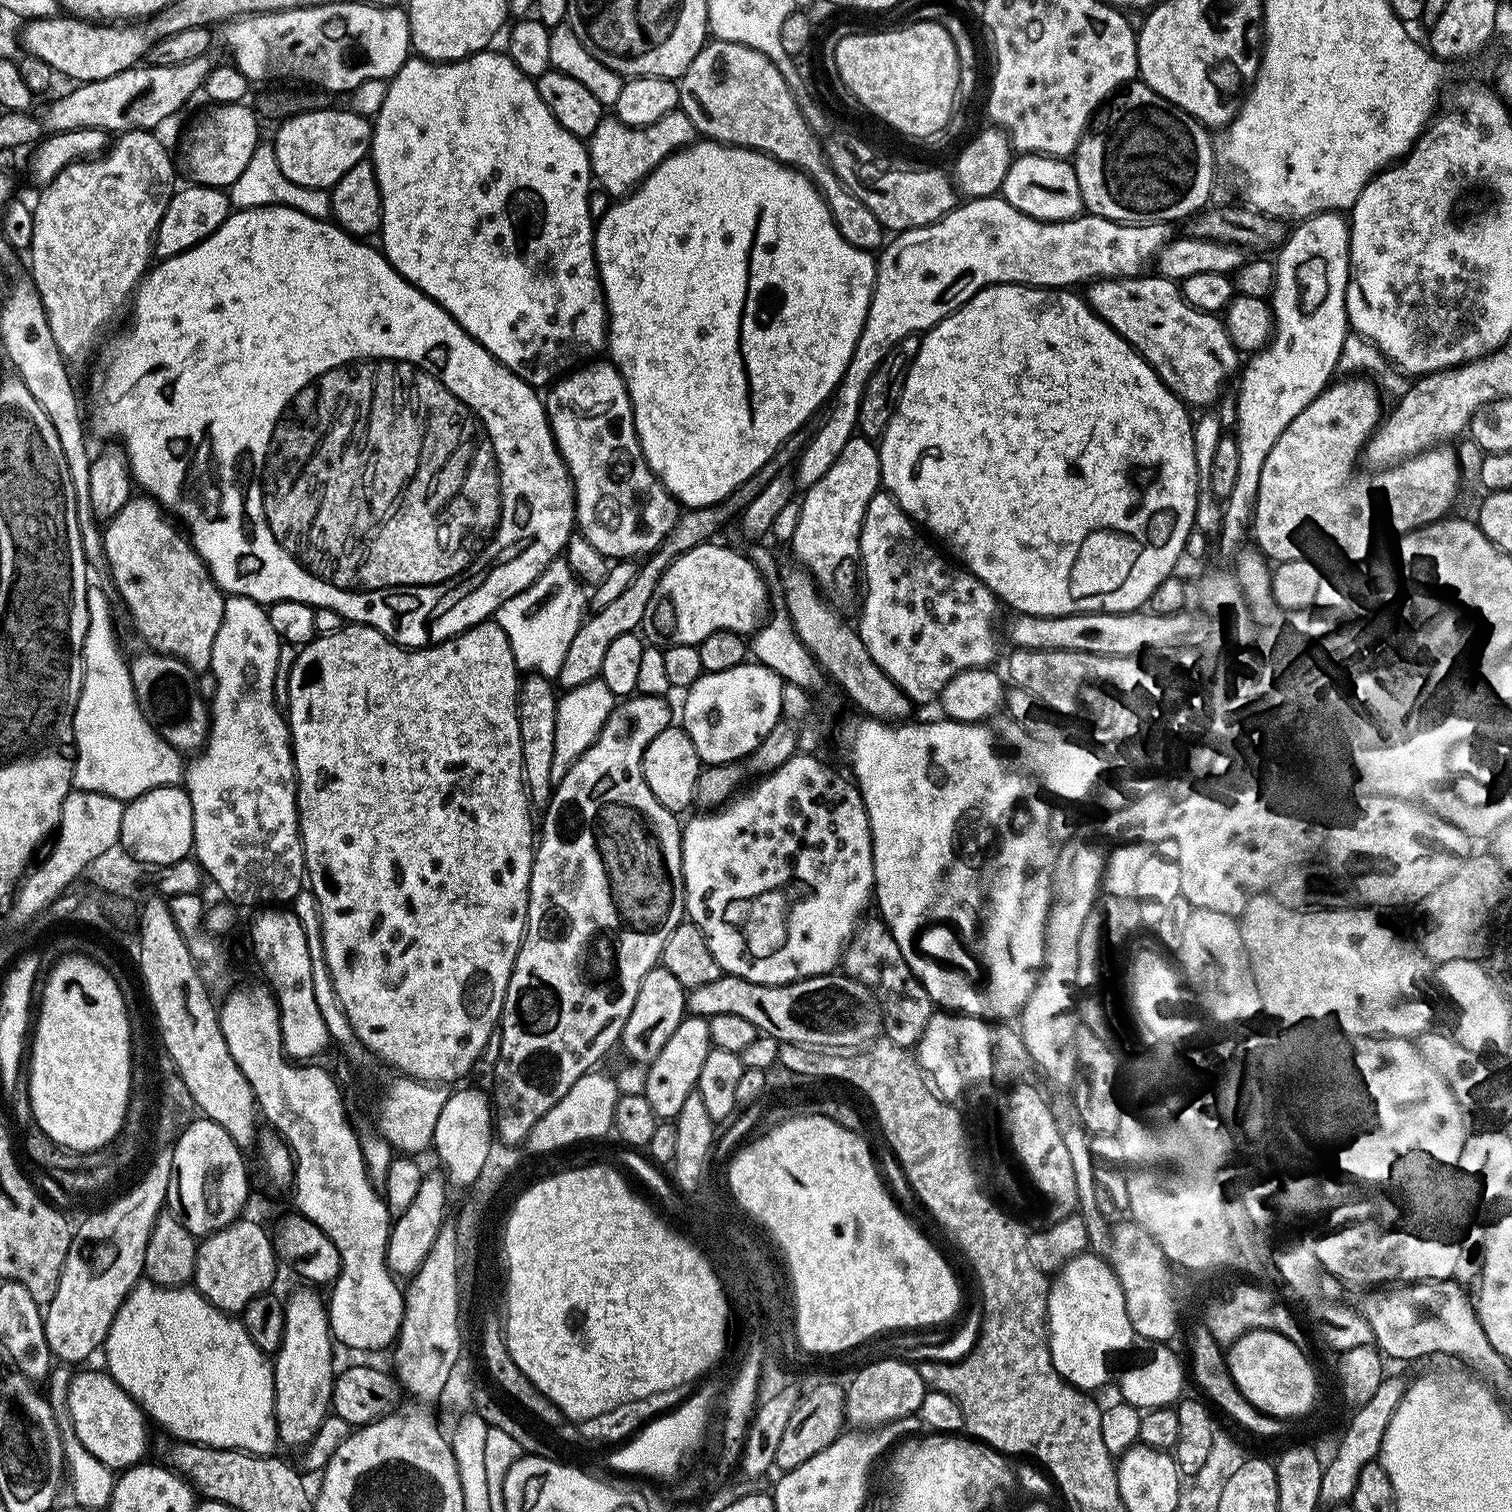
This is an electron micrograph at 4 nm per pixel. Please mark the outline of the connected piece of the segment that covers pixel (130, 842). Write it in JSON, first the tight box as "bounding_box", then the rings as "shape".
{"bounding_box":[119,785,193,868],"shape":[[[181,785],[156,787],[125,805],[119,845],[141,865],[161,868],[191,855],[193,830],[193,807],[188,792]]]}

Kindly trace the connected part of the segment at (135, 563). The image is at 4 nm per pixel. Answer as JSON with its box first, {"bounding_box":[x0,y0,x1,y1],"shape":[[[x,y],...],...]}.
{"bounding_box":[103,494,226,674],"shape":[[[147,494],[133,495],[126,506],[122,506],[122,510],[118,510],[118,514],[107,521],[103,534],[106,558],[110,562],[112,580],[116,583],[116,596],[128,607],[128,616],[137,634],[148,643],[145,645],[153,652],[186,662],[197,674],[209,671],[214,654],[214,637],[218,634],[218,626],[222,626],[226,596],[194,550],[192,541],[177,527],[173,517],[161,508],[158,501]]]}

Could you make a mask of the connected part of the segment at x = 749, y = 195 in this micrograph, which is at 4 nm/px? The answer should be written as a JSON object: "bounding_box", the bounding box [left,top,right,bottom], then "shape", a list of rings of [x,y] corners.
{"bounding_box":[595,138,877,509],"shape":[[[700,138],[687,148],[680,148],[674,154],[667,156],[646,179],[632,191],[631,194],[612,202],[612,205],[604,212],[604,217],[595,221],[596,229],[596,268],[600,271],[600,285],[604,291],[604,304],[608,308],[608,343],[606,345],[607,355],[611,363],[615,364],[617,370],[622,374],[626,382],[626,390],[630,394],[632,413],[634,414],[634,426],[640,439],[640,449],[650,466],[652,473],[660,479],[662,486],[671,496],[675,496],[677,504],[685,509],[705,508],[711,504],[722,504],[753,476],[774,453],[781,448],[794,433],[801,431],[804,423],[819,410],[825,407],[826,401],[835,393],[836,385],[839,384],[850,358],[854,354],[854,346],[858,342],[858,334],[862,334],[862,326],[866,322],[866,314],[872,297],[872,287],[876,281],[877,257],[871,252],[863,252],[861,248],[850,246],[846,238],[838,230],[834,222],[832,212],[824,200],[824,193],[818,187],[815,188],[813,177],[806,176],[802,172],[783,164],[780,160],[768,156],[765,152],[755,152],[752,148],[739,148],[736,144],[722,144],[718,140]]]}

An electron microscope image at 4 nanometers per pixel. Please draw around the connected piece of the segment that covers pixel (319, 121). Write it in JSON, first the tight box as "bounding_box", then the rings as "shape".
{"bounding_box":[274,107,373,189],"shape":[[[336,107],[303,112],[288,120],[279,121],[277,128],[280,129],[276,132],[274,147],[278,166],[282,166],[282,174],[286,174],[290,182],[307,188],[331,189],[338,178],[350,170],[350,166],[369,155],[373,121],[356,112],[343,112]]]}

